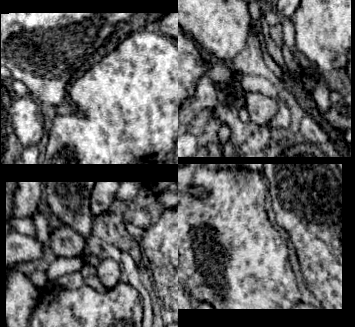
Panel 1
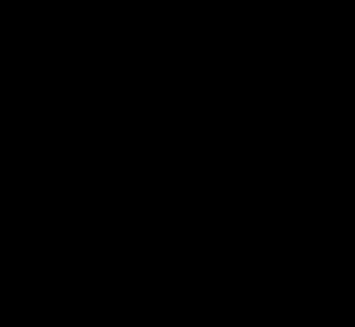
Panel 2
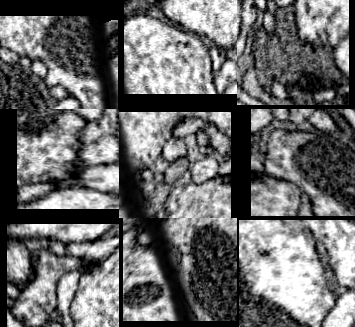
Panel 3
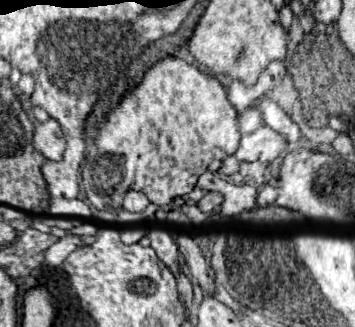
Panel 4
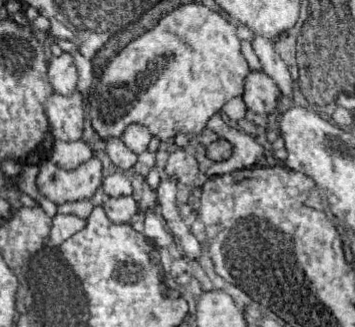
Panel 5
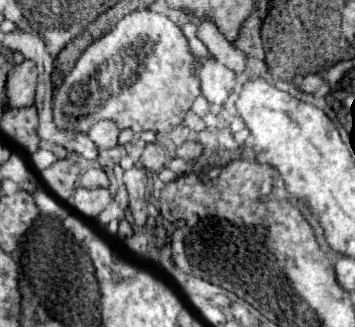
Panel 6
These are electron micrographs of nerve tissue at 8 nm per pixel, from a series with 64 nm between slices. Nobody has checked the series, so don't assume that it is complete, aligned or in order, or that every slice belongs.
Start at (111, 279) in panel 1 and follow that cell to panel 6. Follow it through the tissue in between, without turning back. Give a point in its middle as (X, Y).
(91, 203)

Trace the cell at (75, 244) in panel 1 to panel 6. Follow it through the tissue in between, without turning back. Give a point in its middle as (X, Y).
(95, 178)

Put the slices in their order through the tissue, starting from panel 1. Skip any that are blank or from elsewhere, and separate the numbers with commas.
1, 3, 4, 5, 6

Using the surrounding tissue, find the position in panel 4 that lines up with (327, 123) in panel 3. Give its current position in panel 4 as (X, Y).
(349, 149)

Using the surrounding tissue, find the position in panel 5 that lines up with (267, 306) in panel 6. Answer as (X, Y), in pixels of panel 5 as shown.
(291, 313)

